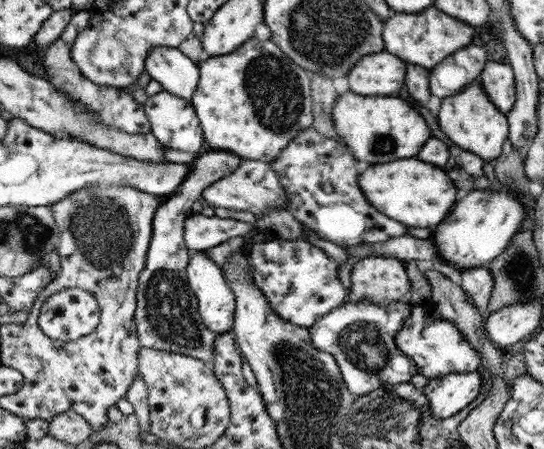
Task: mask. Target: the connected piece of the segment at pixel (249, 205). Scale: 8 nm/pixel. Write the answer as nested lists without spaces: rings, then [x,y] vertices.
[[[244,160],[242,165],[218,181],[211,183],[203,192],[203,198],[210,206],[232,208],[238,211],[251,211],[254,215],[266,213],[274,207],[287,209],[287,190],[279,182],[279,176],[270,163],[260,160]]]

